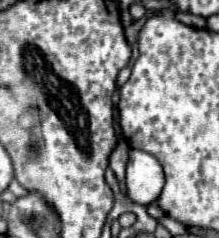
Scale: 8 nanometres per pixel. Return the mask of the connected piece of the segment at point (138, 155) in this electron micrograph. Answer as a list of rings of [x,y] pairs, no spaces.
[[[130,150],[126,166],[126,190],[128,198],[136,204],[152,204],[164,186],[164,172],[160,162],[142,150]]]

